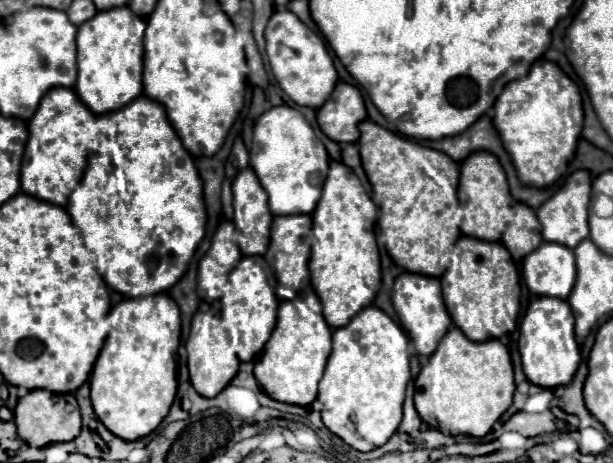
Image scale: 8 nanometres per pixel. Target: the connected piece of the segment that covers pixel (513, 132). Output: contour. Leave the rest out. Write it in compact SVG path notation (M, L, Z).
M536 60L526 78L512 80L494 104L494 126L508 150L518 178L526 186L546 188L554 184L574 156L584 122L578 86L560 70L558 64Z

